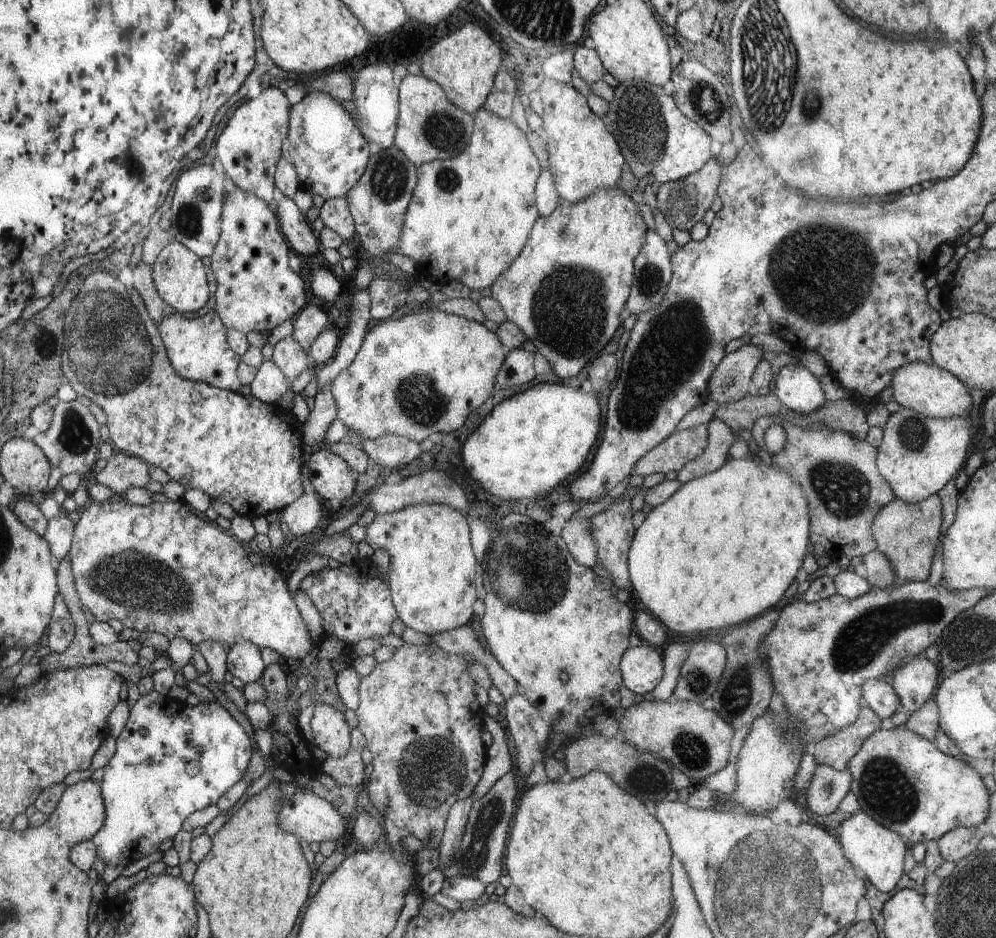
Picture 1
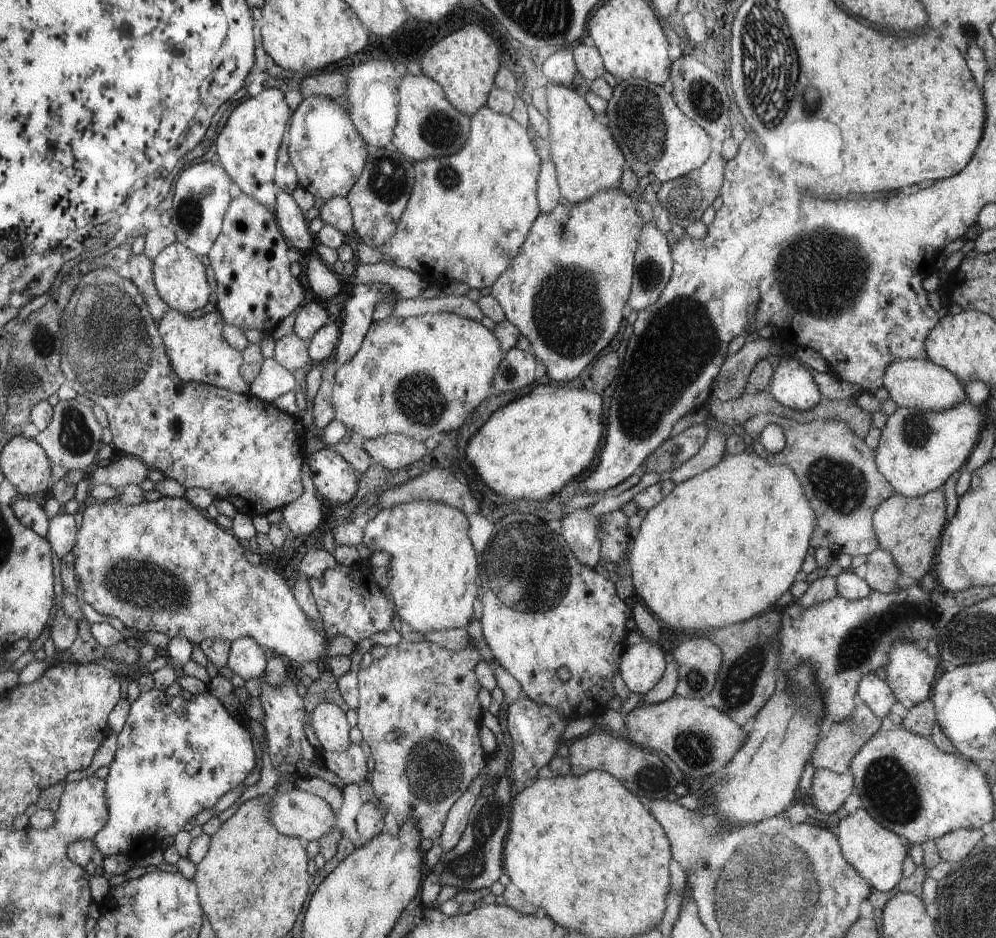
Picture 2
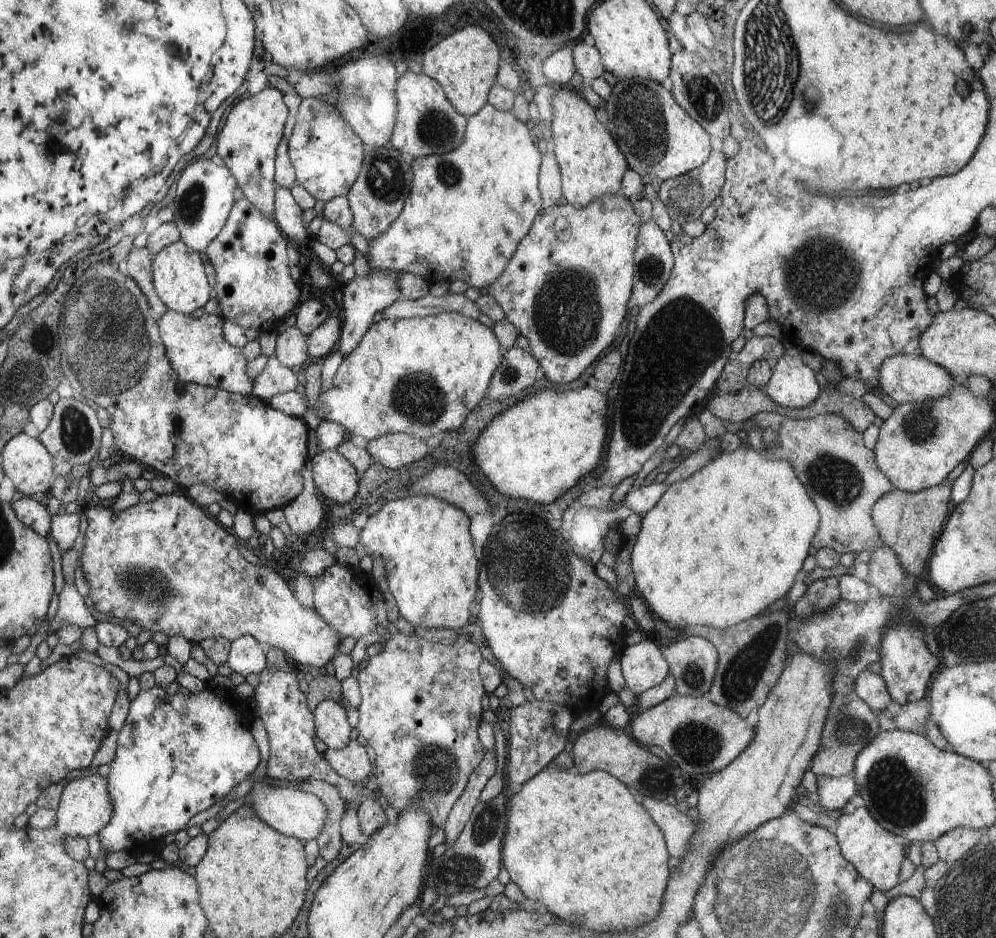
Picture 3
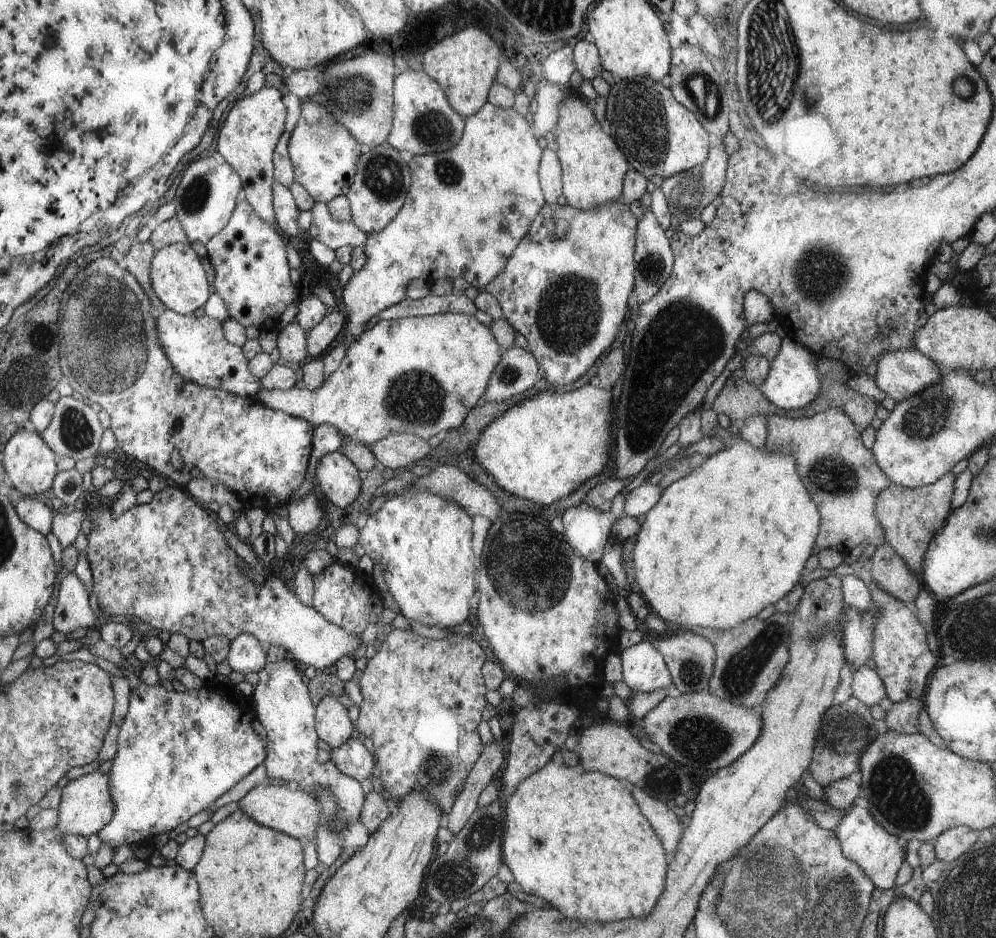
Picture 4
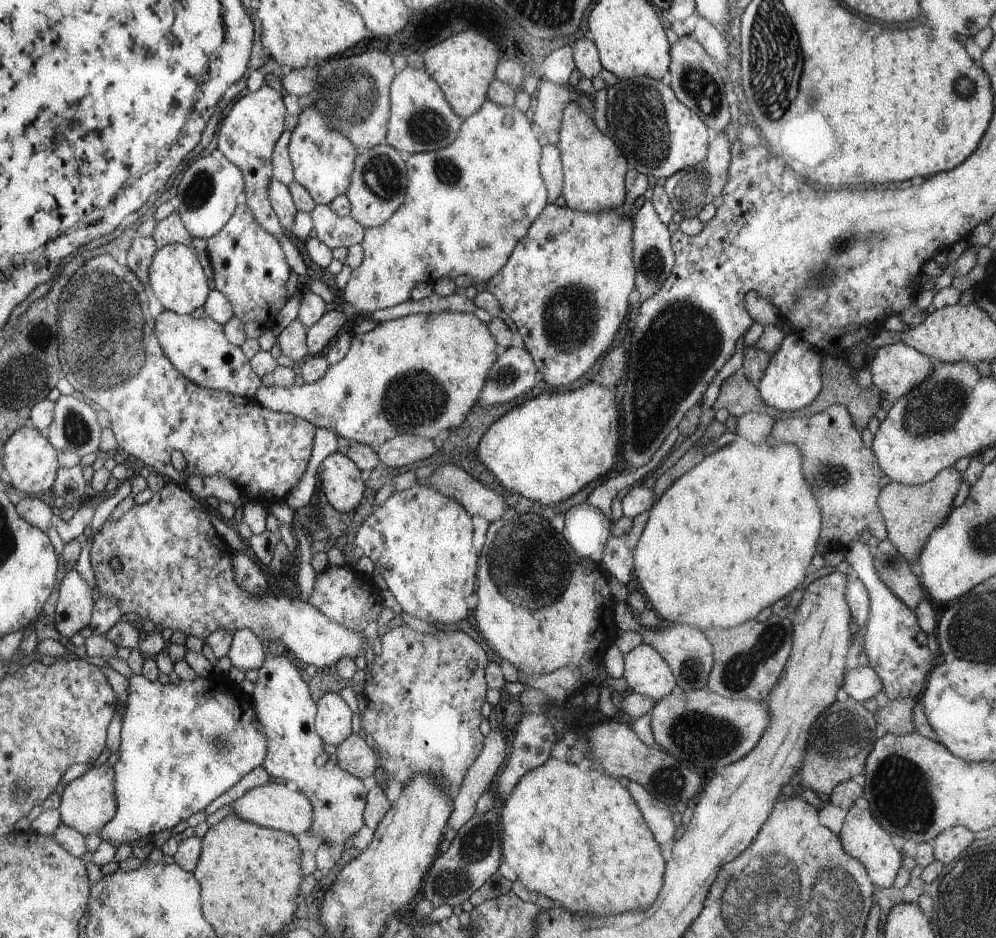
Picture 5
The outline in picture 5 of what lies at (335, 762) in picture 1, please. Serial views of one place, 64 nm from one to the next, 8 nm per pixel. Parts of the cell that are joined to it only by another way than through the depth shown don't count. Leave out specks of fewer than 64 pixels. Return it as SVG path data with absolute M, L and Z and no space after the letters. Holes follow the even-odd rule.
M352 733L337 747L335 754L340 766L363 780L378 768L378 756L368 738Z

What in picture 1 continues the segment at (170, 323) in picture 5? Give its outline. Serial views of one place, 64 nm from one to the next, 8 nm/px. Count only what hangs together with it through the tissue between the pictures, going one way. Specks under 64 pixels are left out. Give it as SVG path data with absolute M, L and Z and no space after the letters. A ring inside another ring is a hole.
M214 309L207 310L206 314L199 318L184 318L180 313L175 312L163 318L159 324L165 349L174 368L183 379L238 392L244 385L237 374L241 356L228 346L227 329Z

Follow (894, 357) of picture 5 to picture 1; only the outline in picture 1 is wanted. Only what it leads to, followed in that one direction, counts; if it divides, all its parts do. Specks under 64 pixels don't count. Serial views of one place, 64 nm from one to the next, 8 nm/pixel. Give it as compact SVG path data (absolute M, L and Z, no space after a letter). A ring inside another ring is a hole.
M916 361L894 373L894 400L904 409L918 412L920 416L933 419L949 419L952 417L968 417L972 410L972 394L970 389L958 380L950 371L942 370L939 366Z

